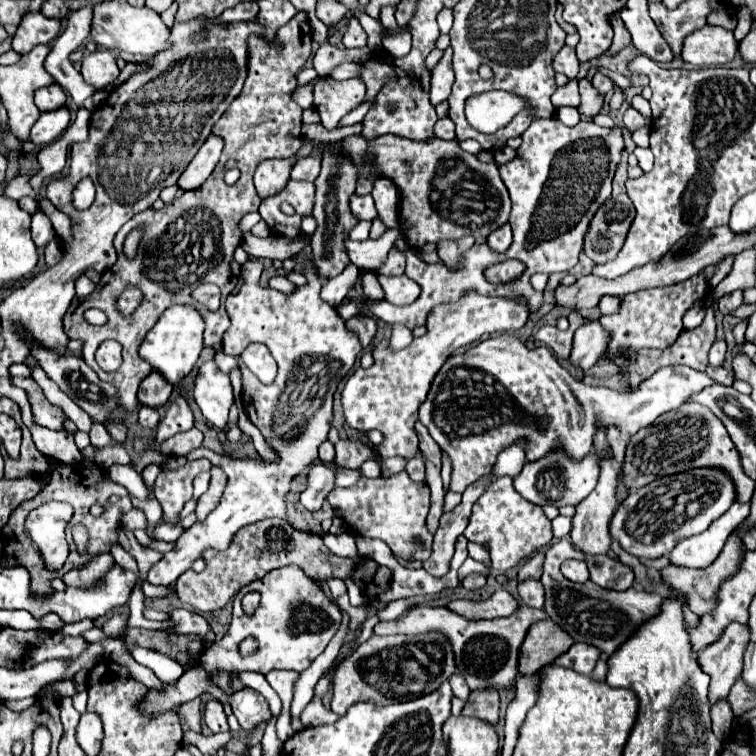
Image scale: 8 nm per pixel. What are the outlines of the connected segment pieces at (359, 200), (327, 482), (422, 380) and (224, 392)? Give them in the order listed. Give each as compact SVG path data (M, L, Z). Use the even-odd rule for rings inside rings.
M352 195L350 197L350 211L352 215L362 221L362 219L374 219L376 217L376 207L370 195Z
M320 461L310 465L310 473L306 477L306 489L300 493L300 503L308 511L318 511L322 507L326 495L334 489L338 469L344 469L344 467L340 467L336 463L324 465Z
M470 293L460 299L452 307L436 307L428 317L428 333L424 337L416 337L406 349L390 351L388 341L384 339L380 345L372 349L376 355L376 363L370 369L356 369L350 373L344 391L342 405L344 417L350 427L360 431L380 429L384 433L384 443L378 445L378 453L386 457L402 455L414 457L418 453L418 439L414 431L414 423L418 419L418 407L426 399L428 387L432 383L432 375L442 367L442 363L450 357L450 353L458 347L466 347L478 341L482 335L502 333L502 331L518 331L530 317L530 307L522 297L480 297Z
M206 361L198 369L194 383L194 399L202 415L218 429L224 429L228 423L228 411L234 405L234 391L230 377L224 375L214 361Z

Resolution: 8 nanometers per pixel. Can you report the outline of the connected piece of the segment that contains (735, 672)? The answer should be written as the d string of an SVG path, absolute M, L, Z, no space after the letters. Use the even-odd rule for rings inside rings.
M730 623L718 641L698 651L700 667L704 667L704 673L708 673L712 679L708 695L710 703L728 697L732 685L740 677L748 639L750 639L748 625Z

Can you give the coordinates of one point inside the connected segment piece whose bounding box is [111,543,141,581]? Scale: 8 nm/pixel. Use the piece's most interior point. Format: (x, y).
(122, 557)

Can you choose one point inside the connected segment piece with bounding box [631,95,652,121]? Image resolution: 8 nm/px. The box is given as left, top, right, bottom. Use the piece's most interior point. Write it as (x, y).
(639, 103)

